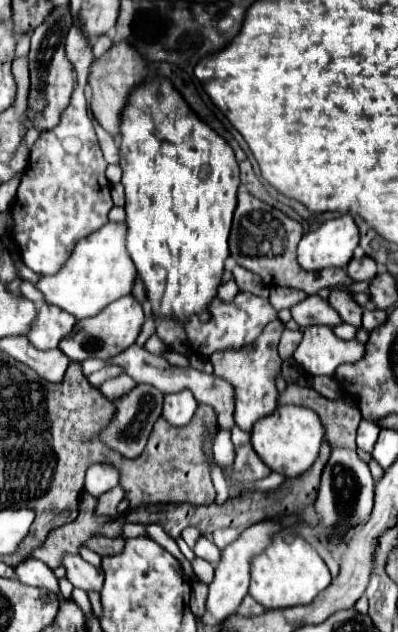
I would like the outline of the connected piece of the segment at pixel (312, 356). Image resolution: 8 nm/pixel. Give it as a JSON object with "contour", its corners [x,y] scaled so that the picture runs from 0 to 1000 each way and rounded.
{"contour":[[[791,514],[761,524],[761,536],[736,559],[736,568],[776,593],[837,593],[862,574],[892,574],[912,565],[917,546],[882,540],[857,540],[837,530],[832,517]]]}

